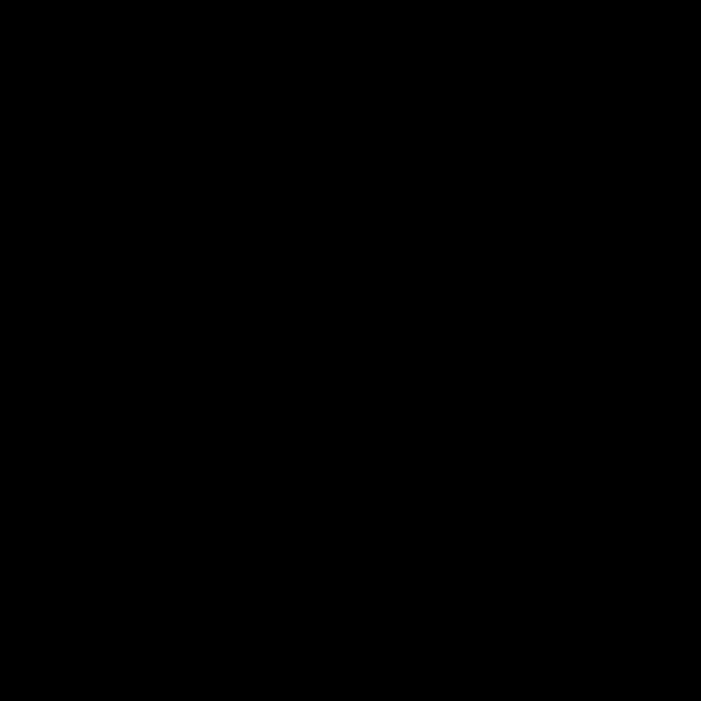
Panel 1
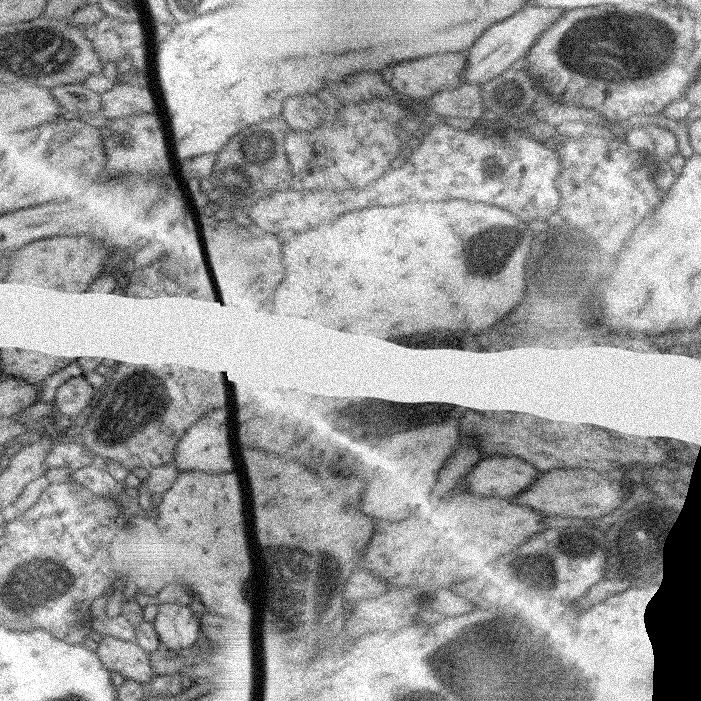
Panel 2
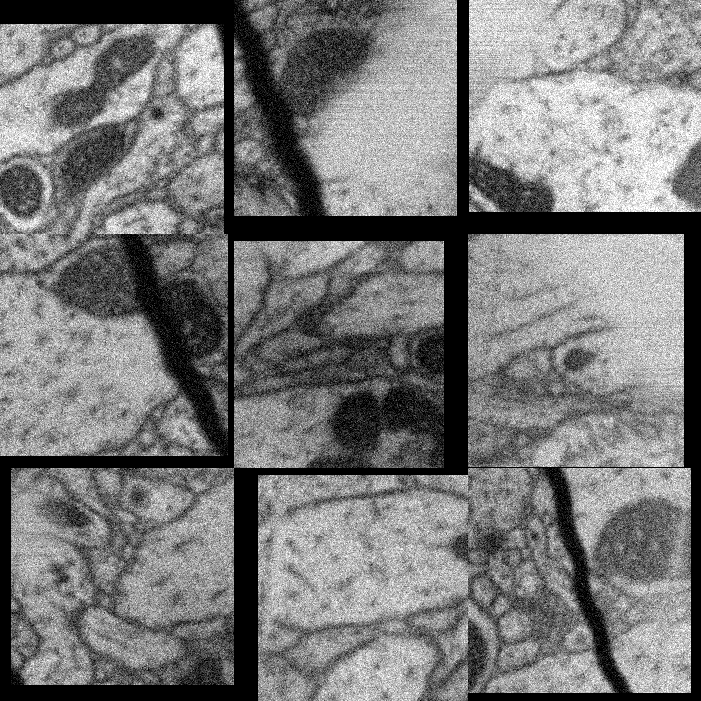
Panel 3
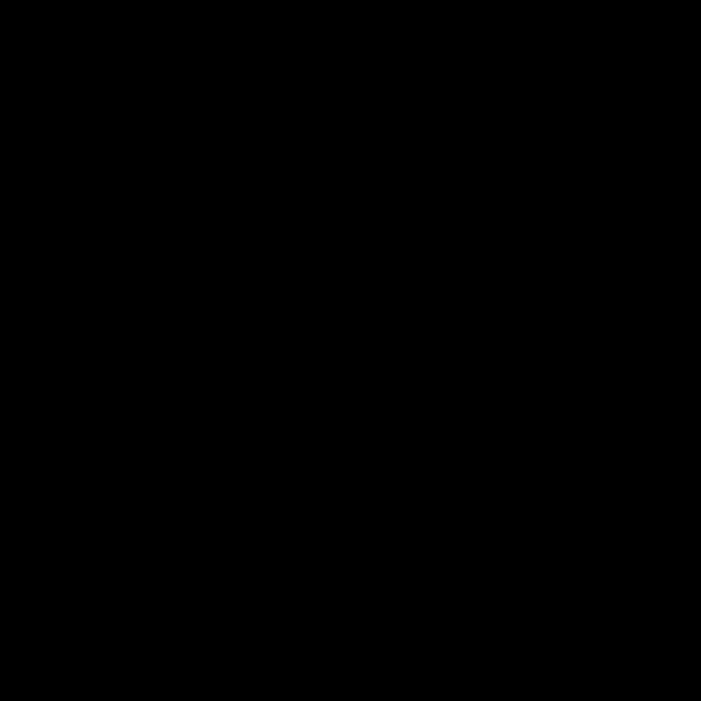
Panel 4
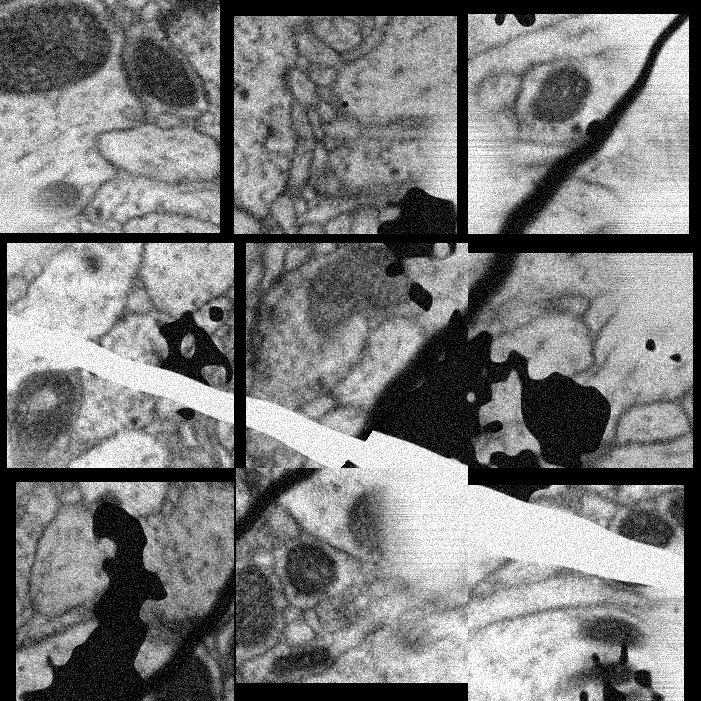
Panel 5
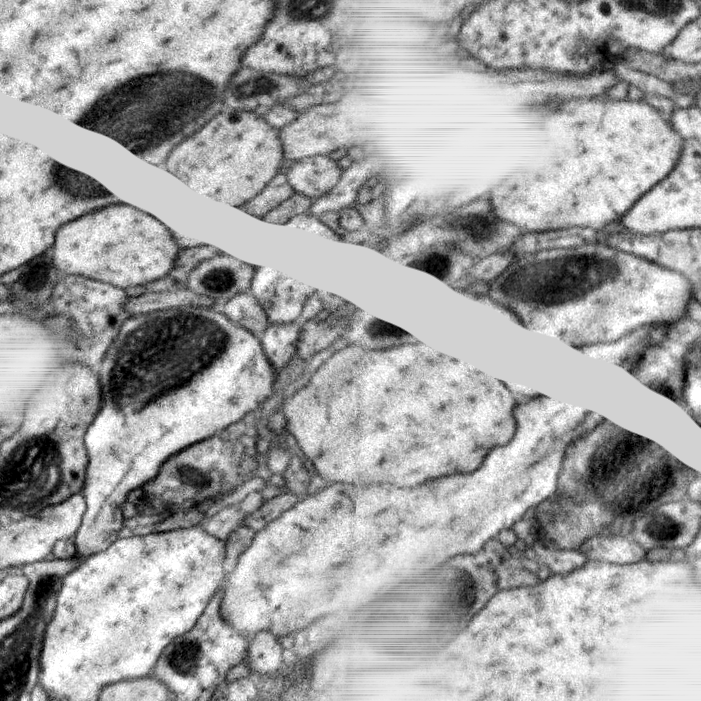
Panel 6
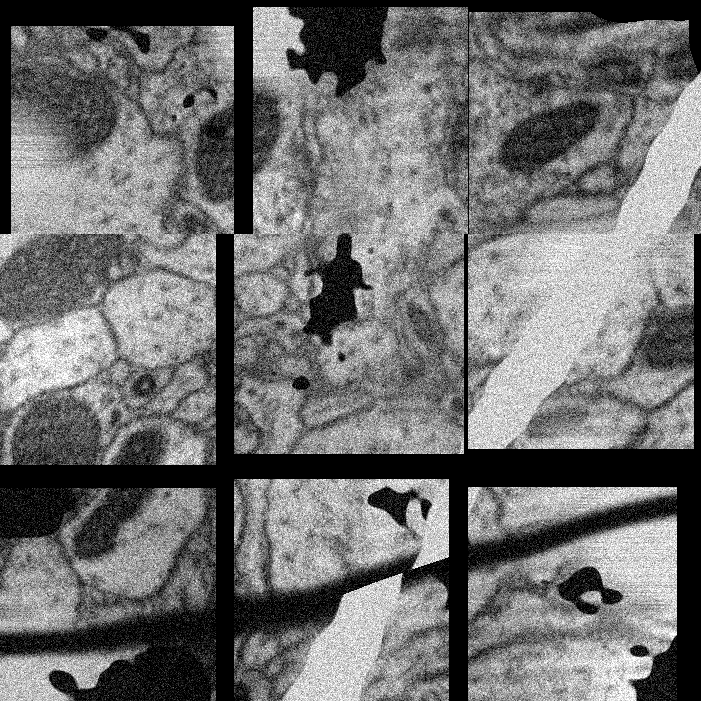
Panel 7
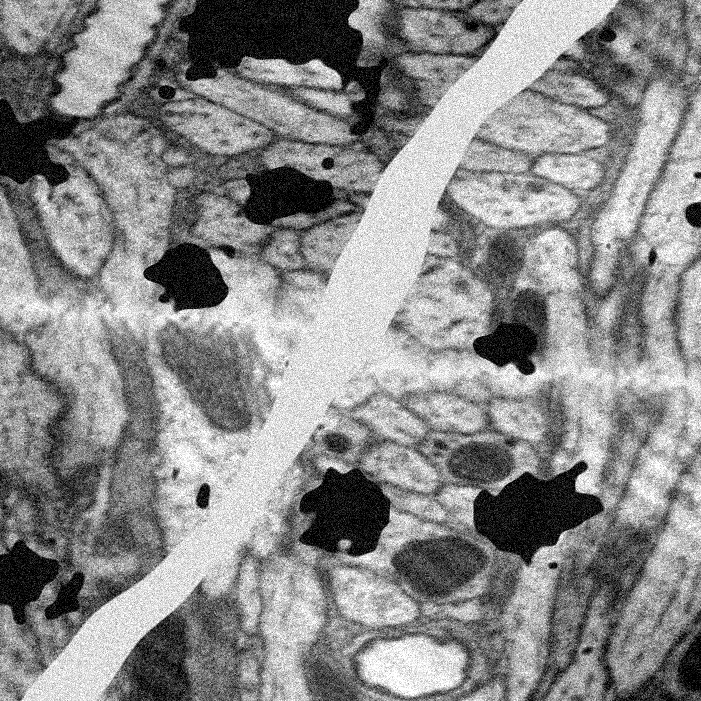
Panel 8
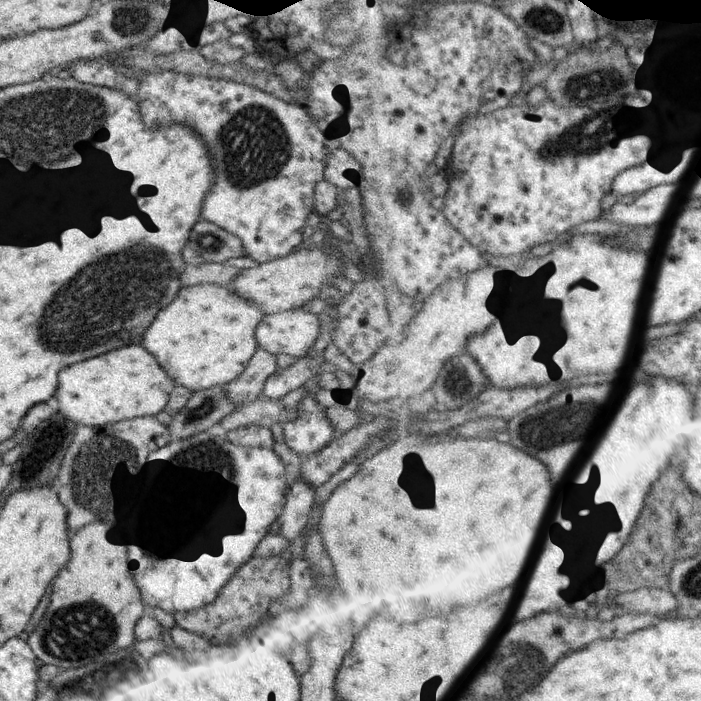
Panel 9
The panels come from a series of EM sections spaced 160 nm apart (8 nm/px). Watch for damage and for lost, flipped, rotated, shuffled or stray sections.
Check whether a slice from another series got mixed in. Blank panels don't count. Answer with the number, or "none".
8

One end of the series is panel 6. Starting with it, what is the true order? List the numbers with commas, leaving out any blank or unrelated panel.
6, 9, 7, 5, 3, 2

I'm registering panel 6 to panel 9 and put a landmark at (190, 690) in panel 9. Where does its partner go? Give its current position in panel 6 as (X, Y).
(97, 574)

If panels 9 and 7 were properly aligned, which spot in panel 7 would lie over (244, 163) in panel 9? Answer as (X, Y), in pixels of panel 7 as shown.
(258, 125)

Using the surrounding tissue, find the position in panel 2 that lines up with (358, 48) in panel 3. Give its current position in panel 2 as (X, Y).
(228, 247)

